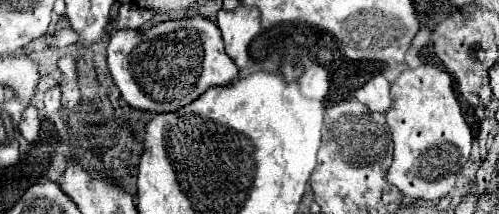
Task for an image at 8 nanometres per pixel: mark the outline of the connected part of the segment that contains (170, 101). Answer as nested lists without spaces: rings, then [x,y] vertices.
[[[205,17],[163,21],[147,31],[111,29],[107,45],[109,71],[123,99],[141,111],[175,111],[211,85],[229,85],[237,79],[237,67],[223,49],[219,27]]]

